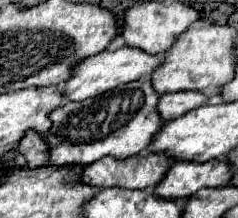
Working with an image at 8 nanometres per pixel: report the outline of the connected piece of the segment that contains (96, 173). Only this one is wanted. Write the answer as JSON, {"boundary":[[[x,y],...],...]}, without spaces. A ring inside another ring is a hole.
{"boundary":[[[134,155],[132,159],[100,159],[88,167],[80,177],[92,187],[122,187],[122,189],[152,189],[172,163],[164,155]]]}

